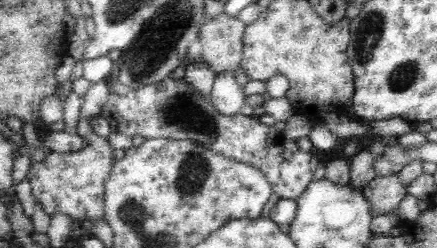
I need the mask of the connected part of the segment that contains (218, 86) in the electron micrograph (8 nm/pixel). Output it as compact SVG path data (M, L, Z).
M228 68L215 74L210 98L214 106L227 115L240 114L245 104L243 87L236 82L234 72Z

